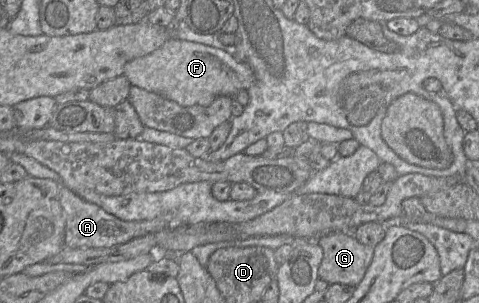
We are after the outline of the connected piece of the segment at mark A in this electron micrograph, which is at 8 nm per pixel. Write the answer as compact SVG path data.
M62 185L60 203L65 213L65 248L109 248L169 227L164 220L124 221L88 202L71 189Z

